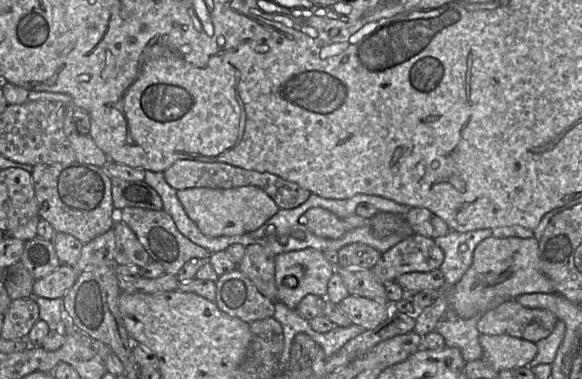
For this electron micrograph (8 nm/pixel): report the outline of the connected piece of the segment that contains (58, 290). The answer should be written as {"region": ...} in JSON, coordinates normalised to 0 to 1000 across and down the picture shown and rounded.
{"region":[[[108,697],[82,728],[62,739],[57,755],[57,781],[82,789],[100,789],[127,755],[137,718],[125,702]]]}

